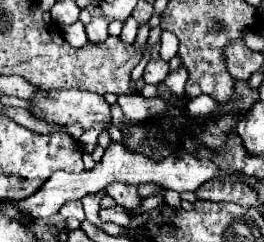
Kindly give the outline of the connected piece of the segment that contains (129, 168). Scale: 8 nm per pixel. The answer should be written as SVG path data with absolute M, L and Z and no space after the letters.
M112 142L108 146L108 150L102 156L102 162L96 164L94 170L84 170L79 174L67 172L56 172L52 174L52 178L48 178L48 182L44 182L44 186L32 194L32 198L24 198L20 202L16 202L18 212L26 218L30 218L32 222L38 222L42 218L50 218L52 214L56 214L60 210L60 206L64 202L70 200L80 200L86 194L96 194L102 188L106 188L110 182L124 182L124 184L144 184L144 182L152 182L152 184L160 184L166 190L176 190L176 192L186 192L186 190L196 190L198 186L202 186L206 180L220 176L222 172L216 170L216 166L210 160L198 160L188 152L182 154L172 154L168 158L164 158L162 162L152 162L146 156L128 152L122 144Z

